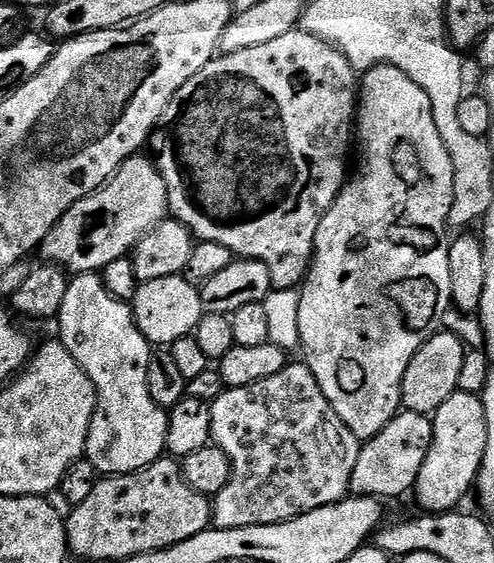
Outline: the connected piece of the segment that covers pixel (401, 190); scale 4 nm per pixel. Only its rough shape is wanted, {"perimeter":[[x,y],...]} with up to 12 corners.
{"perimeter":[[413,74],[360,78],[300,354],[360,440],[451,309],[452,159]]}

